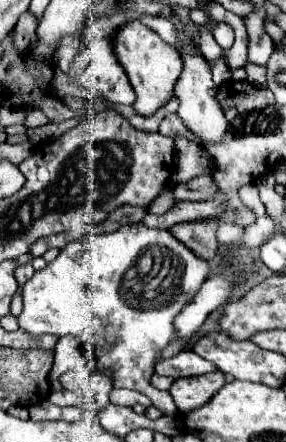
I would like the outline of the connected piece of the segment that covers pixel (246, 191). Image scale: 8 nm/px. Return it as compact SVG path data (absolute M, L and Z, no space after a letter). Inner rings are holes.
M252 183L241 187L239 189L239 197L243 200L245 206L251 208L251 210L255 210L257 216L263 216L265 214L265 206L261 204L256 184Z

